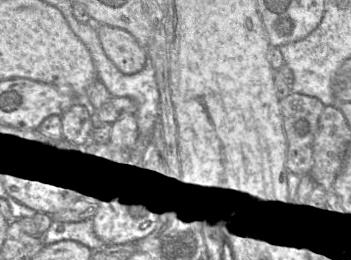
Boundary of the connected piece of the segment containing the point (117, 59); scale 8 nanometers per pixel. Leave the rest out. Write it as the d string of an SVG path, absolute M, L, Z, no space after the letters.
M96 24L95 28L106 56L123 74L136 74L144 68L147 50L131 34L103 24Z

